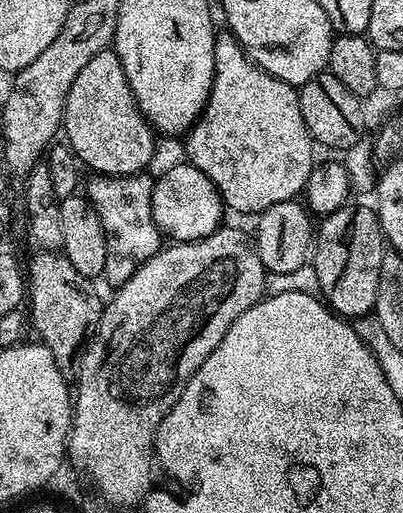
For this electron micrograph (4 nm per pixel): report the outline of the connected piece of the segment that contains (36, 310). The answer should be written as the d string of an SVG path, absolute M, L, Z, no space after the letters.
M36 250L33 251L32 261L26 264L26 300L32 303L30 311L30 324L34 329L40 331L39 339L54 354L56 363L67 366L68 363L75 361L81 355L90 333L99 325L100 313L102 311L102 299L96 293L96 288L89 277L78 274L74 266L70 266L67 258L56 250Z

